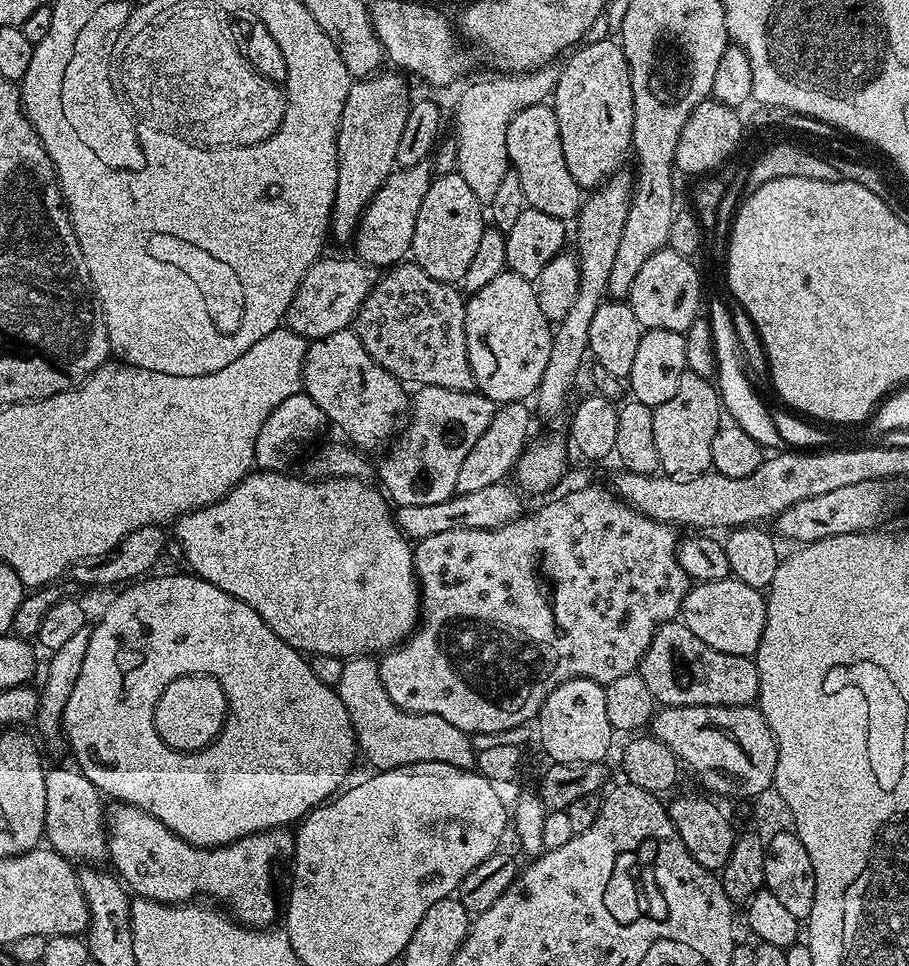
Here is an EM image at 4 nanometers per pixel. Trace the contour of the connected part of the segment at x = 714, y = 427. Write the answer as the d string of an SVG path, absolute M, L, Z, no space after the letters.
M687 371L682 374L682 382L678 382L678 391L667 402L662 402L653 408L654 414L654 442L658 446L658 458L661 469L673 478L687 478L701 476L703 472L712 468L710 446L714 442L714 434L722 426L722 405L717 385L709 377L699 376Z

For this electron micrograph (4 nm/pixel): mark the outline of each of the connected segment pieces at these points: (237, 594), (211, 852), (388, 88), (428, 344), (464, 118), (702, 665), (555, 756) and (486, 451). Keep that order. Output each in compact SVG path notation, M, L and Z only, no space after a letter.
M253 470L247 476L242 478L242 482L238 482L227 494L218 502L214 502L205 508L199 508L193 512L187 512L185 516L179 517L175 521L176 536L174 532L174 540L180 543L180 548L184 551L184 556L188 559L188 564L195 575L201 576L206 582L210 582L214 586L218 586L222 590L226 590L226 594L230 594L234 598L238 598L242 602L246 602L252 609L262 618L262 622L266 622L266 626L270 626L270 630L274 630L274 634L278 634L278 638L282 638L282 642L286 642L291 648L295 648L301 654L311 654L312 656L339 656L341 658L351 658L353 656L370 656L375 657L377 654L383 654L401 644L416 631L418 621L420 619L420 586L416 578L416 563L412 561L414 551L413 545L407 536L400 531L396 524L393 505L390 503L387 495L375 483L367 484L369 481L364 478L354 476L330 476L327 478L305 478L303 475L288 476L287 471L277 470L275 472L265 472L263 470Z
M112 802L106 808L106 831L108 860L116 866L115 875L123 881L127 891L135 894L139 899L153 900L159 904L186 904L195 901L197 897L207 898L212 902L228 900L227 911L247 927L268 930L275 925L272 924L275 920L277 923L278 908L276 912L276 896L272 893L272 875L276 872L276 863L279 862L280 856L291 857L294 836L288 828L271 828L265 832L255 832L246 838L235 840L233 844L224 844L220 848L195 848L193 844L187 844L178 834L162 826L158 818L146 814L138 806Z
M395 71L383 72L353 82L340 111L340 129L344 136L337 136L337 192L330 225L331 239L340 244L347 245L353 239L364 212L360 204L369 204L397 167L398 138L402 138L402 126L406 126L410 99L405 77Z
M414 262L396 263L377 279L366 302L358 310L354 330L366 346L366 352L382 370L394 374L408 386L442 386L459 392L470 392L476 388L476 379L470 368L470 354L466 350L465 297L459 287L430 278Z
M545 66L519 74L498 74L494 80L480 80L468 88L468 100L460 104L460 133L454 136L457 144L456 167L462 178L482 202L490 202L498 194L498 185L510 171L506 150L506 132L512 119L526 106L543 104L555 93L560 68Z
M675 620L664 623L656 632L647 654L640 660L640 677L649 687L652 697L663 707L676 708L679 705L753 705L759 699L760 679L756 663L751 657L726 654L725 651L714 650L706 642L698 638L683 621Z
M587 681L585 690L572 690L571 683L560 684L540 708L540 742L553 764L582 764L607 761L614 733L606 714L605 685Z
M524 402L515 404L501 404L497 407L496 414L486 434L478 438L470 454L466 454L462 462L462 470L458 470L456 491L459 494L471 494L474 490L482 490L485 486L494 486L507 481L513 475L518 458L523 454L530 443L528 431L532 428L533 413L528 413L529 405Z

